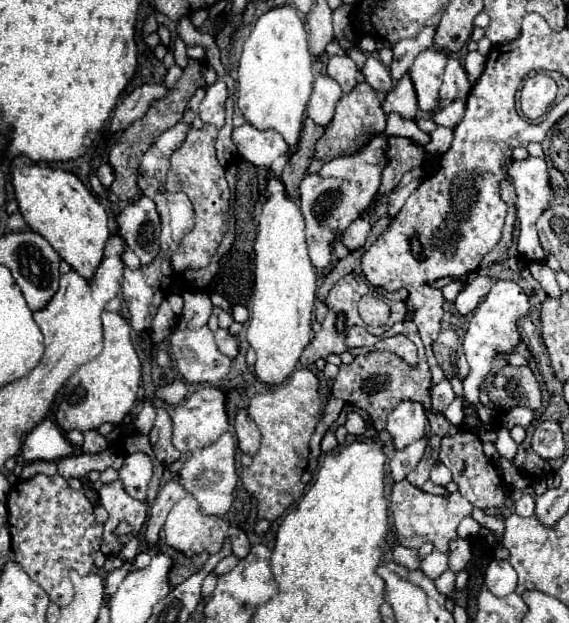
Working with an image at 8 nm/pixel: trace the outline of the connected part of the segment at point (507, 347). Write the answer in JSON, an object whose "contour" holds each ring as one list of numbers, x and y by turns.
{"contour":[[496,281,494,287,490,289,490,293,472,311,468,331,466,331,466,337,464,337,462,345,464,345,464,355,470,363,470,375,464,379,464,393,466,393,468,403,474,409,482,407,482,403,478,399,478,393,480,393,480,387,486,381,490,369,492,369,494,357,512,353,514,347,522,341,520,331,518,331,518,319,526,317,528,313,530,313,528,295,514,281]]}

